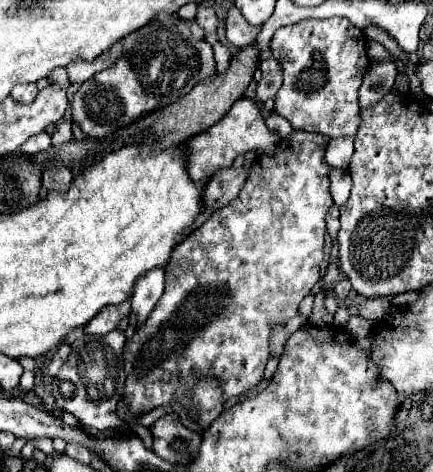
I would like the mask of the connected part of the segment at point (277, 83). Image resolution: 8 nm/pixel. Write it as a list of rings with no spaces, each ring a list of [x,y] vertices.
[[[273,56],[265,58],[259,68],[261,68],[261,80],[257,84],[257,98],[261,102],[265,102],[269,98],[275,98],[277,90],[281,88],[283,76],[281,76],[281,70],[279,70],[279,62],[275,62]]]

